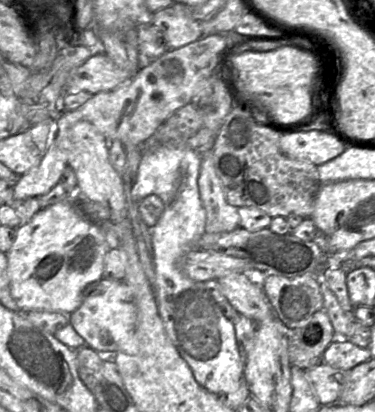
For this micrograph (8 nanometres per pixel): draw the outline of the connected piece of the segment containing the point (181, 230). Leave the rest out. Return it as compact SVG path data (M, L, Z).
M160 146L152 151L146 151L140 161L137 179L131 190L131 198L140 202L146 196L154 194L163 201L162 216L158 223L150 228L156 271L154 292L159 315L167 336L190 367L196 381L212 393L225 395L237 389L244 380L244 359L236 340L233 321L224 315L204 282L190 279L181 268L183 257L195 249L196 243L206 232L207 214L198 186L200 164L201 155L191 148Z

